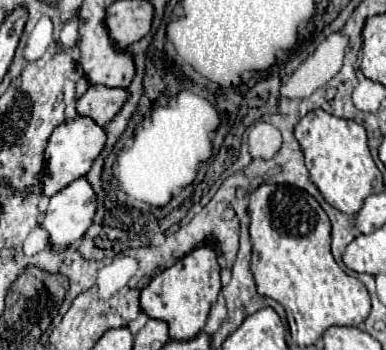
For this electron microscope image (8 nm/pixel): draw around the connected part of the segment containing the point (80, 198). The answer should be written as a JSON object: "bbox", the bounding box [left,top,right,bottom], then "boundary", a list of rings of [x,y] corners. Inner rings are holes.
{"bbox":[42,177,98,245],"boundary":[[[86,177],[66,185],[50,197],[42,227],[50,233],[52,245],[74,245],[84,237],[96,215],[98,197]]]}

